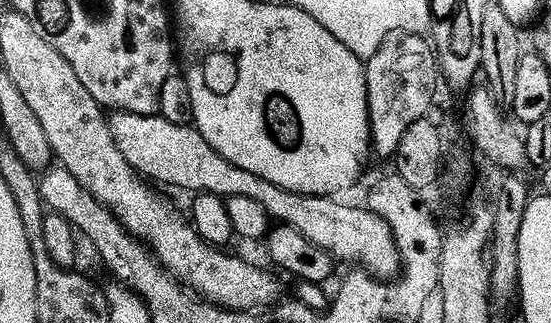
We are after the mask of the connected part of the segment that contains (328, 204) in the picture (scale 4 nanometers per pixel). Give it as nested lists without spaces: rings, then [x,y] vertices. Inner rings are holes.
[[[158,113],[140,114],[138,118],[131,118],[131,126],[115,126],[115,135],[113,135],[113,144],[117,144],[117,150],[121,156],[125,156],[127,163],[131,165],[139,175],[152,183],[160,184],[164,182],[167,186],[180,186],[183,190],[190,192],[205,192],[217,194],[222,199],[233,196],[251,197],[265,210],[267,217],[276,223],[284,226],[292,226],[305,240],[313,240],[317,248],[321,248],[332,259],[343,262],[360,262],[362,269],[366,273],[379,280],[391,280],[400,273],[401,255],[393,232],[381,216],[377,216],[366,205],[350,206],[347,202],[334,202],[334,197],[321,194],[298,194],[295,190],[286,190],[280,186],[275,186],[265,176],[257,176],[237,164],[233,164],[221,152],[217,152],[205,140],[205,136],[194,125],[178,126],[175,122],[170,122],[167,118],[159,118]]]

